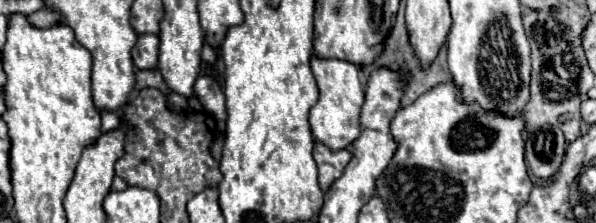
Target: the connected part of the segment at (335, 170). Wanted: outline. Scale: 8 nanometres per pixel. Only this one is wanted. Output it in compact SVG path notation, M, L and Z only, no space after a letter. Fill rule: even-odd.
M316 142L314 146L314 160L318 164L318 182L322 190L328 190L332 182L342 174L344 166L350 160L350 152L344 150L330 150L322 142Z

